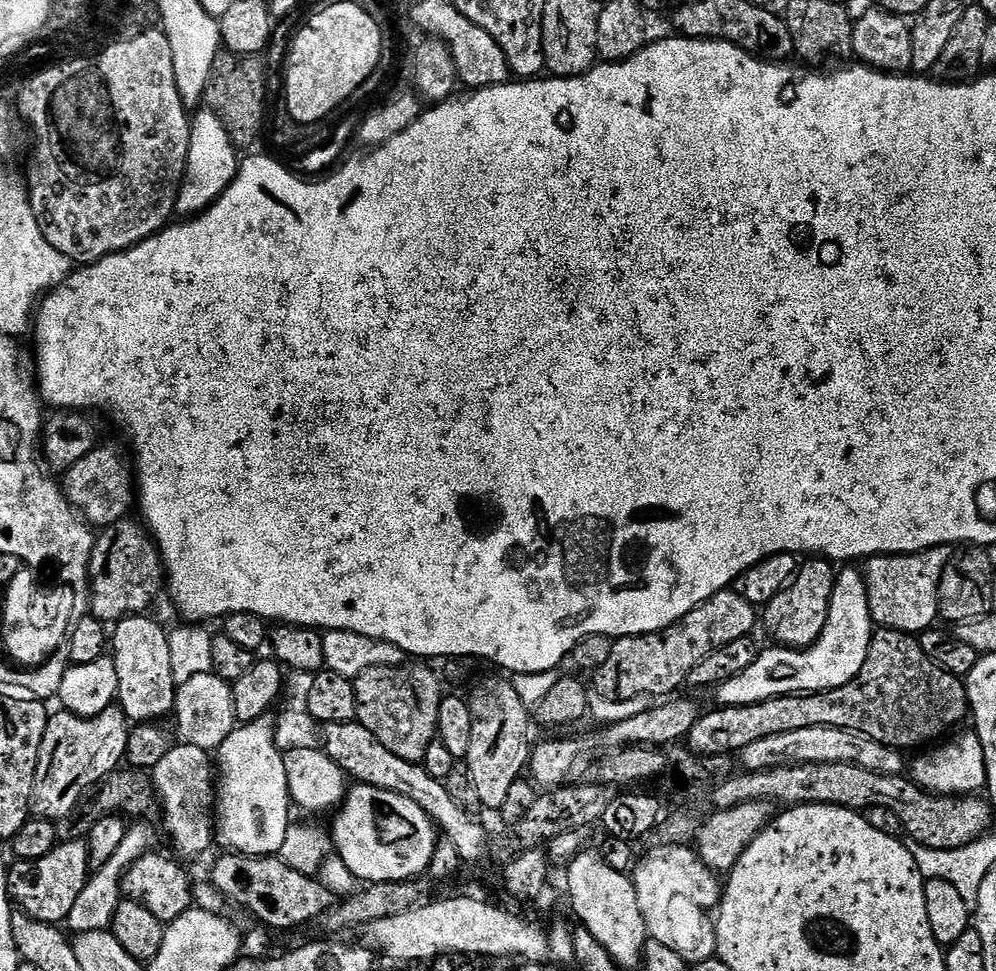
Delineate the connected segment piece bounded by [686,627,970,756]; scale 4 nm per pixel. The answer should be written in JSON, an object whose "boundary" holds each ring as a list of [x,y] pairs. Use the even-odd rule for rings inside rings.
{"boundary":[[[877,627],[873,631],[872,645],[866,654],[866,662],[854,679],[846,682],[846,686],[831,688],[828,692],[810,692],[803,698],[799,695],[774,696],[766,702],[741,704],[729,708],[720,706],[715,710],[717,712],[705,711],[694,726],[694,730],[690,730],[690,734],[686,737],[687,743],[692,743],[693,753],[706,756],[732,754],[750,746],[750,742],[758,742],[758,738],[787,734],[789,730],[802,730],[806,726],[845,728],[851,732],[866,734],[874,738],[874,742],[883,742],[891,744],[893,748],[909,750],[908,748],[918,747],[920,743],[931,745],[947,737],[949,735],[947,732],[955,724],[960,724],[963,720],[967,721],[970,716],[967,683],[961,677],[950,674],[945,668],[935,664],[922,650],[919,639],[913,633],[882,627]]]}

